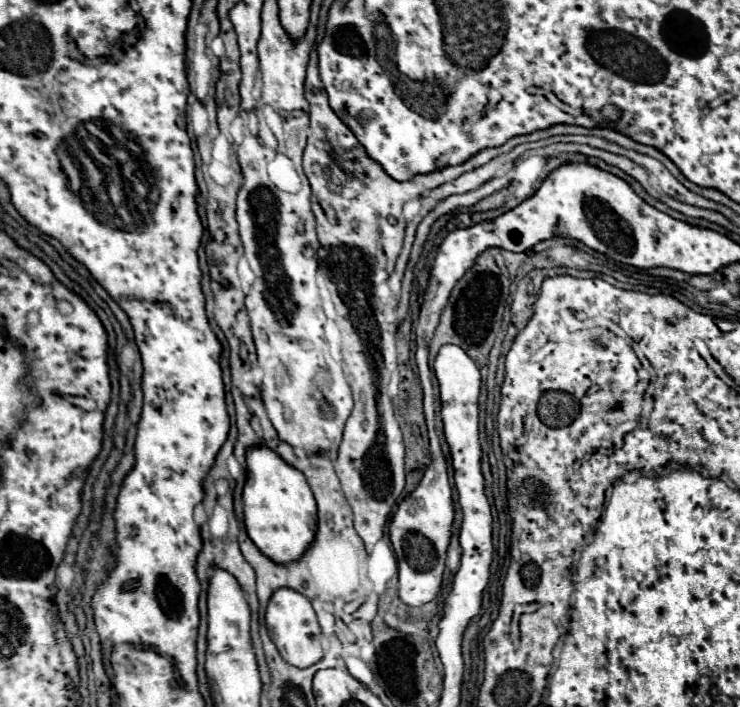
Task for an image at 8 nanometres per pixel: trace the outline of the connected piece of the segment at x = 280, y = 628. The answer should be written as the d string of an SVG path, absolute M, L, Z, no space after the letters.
M287 587L277 589L271 595L267 611L265 611L265 625L271 635L271 641L277 645L281 657L287 663L291 663L295 667L309 667L323 657L321 641L319 641L321 629L319 629L315 611L311 607L311 601L305 595L301 595L293 589L287 589Z

